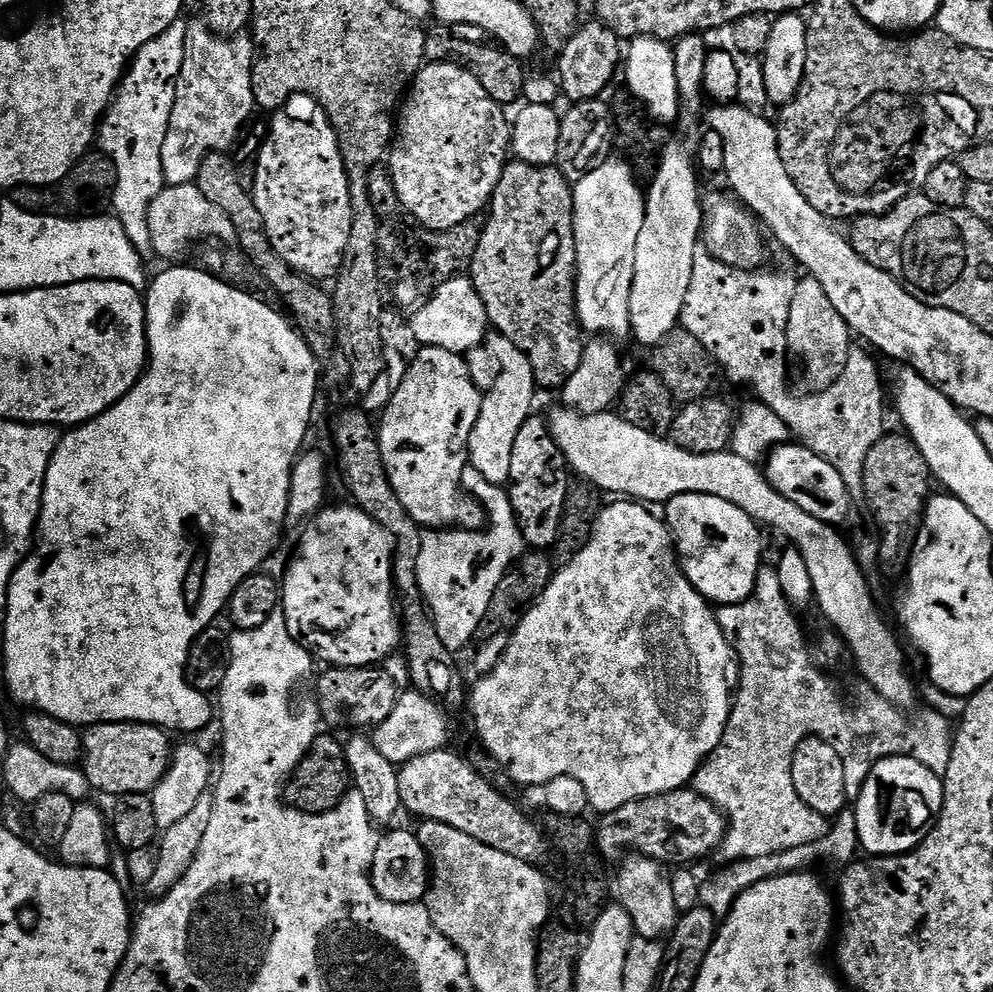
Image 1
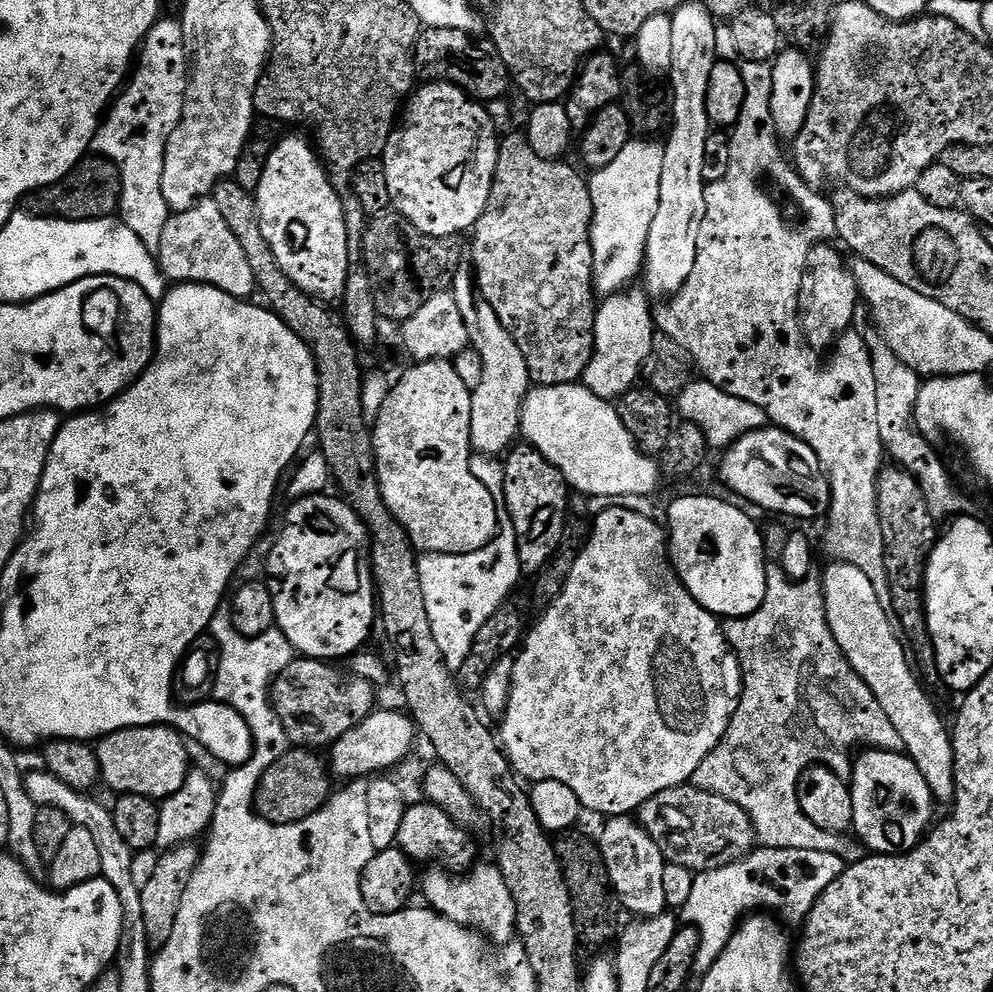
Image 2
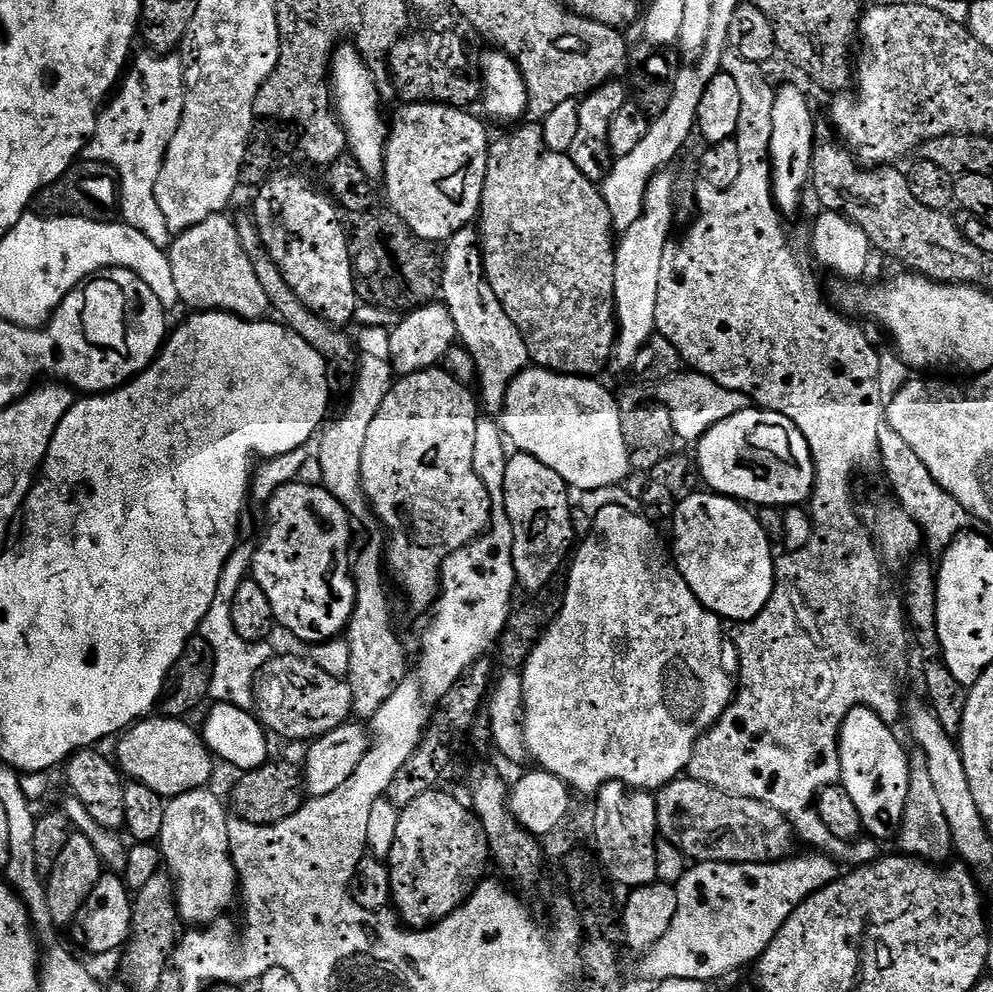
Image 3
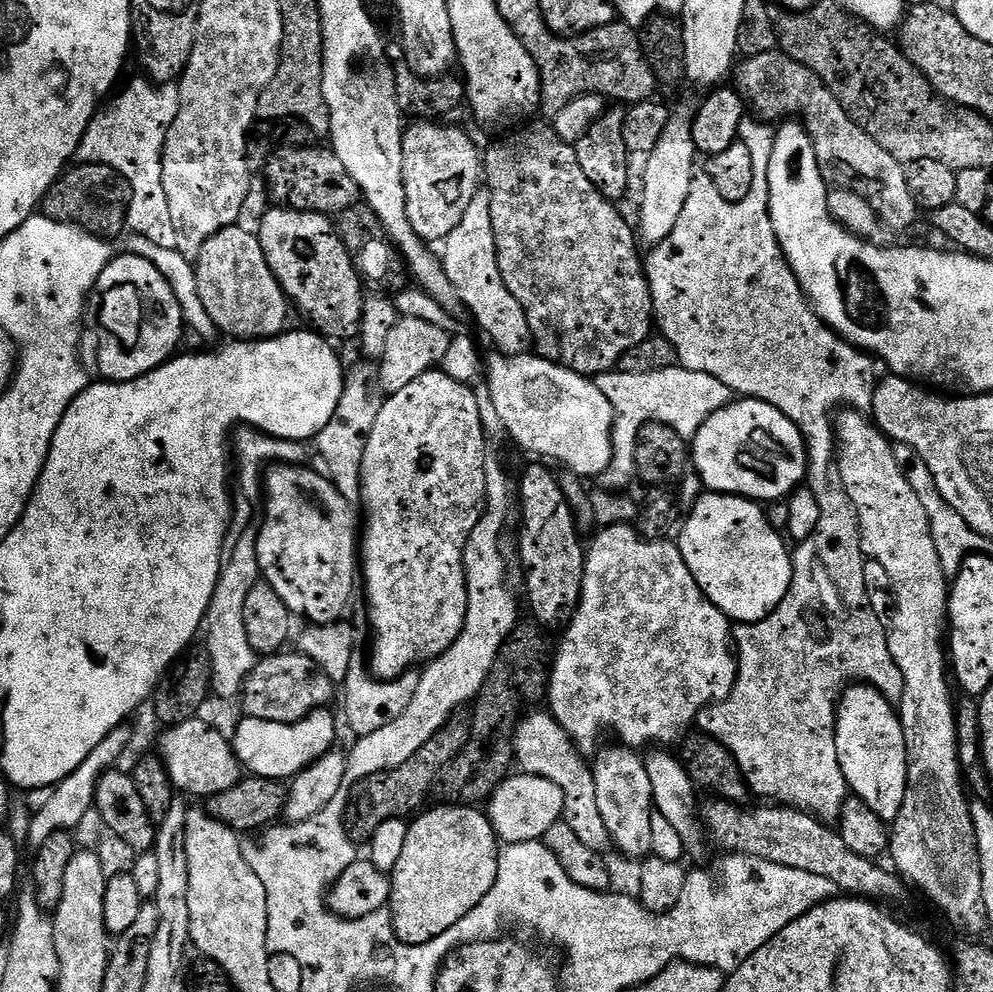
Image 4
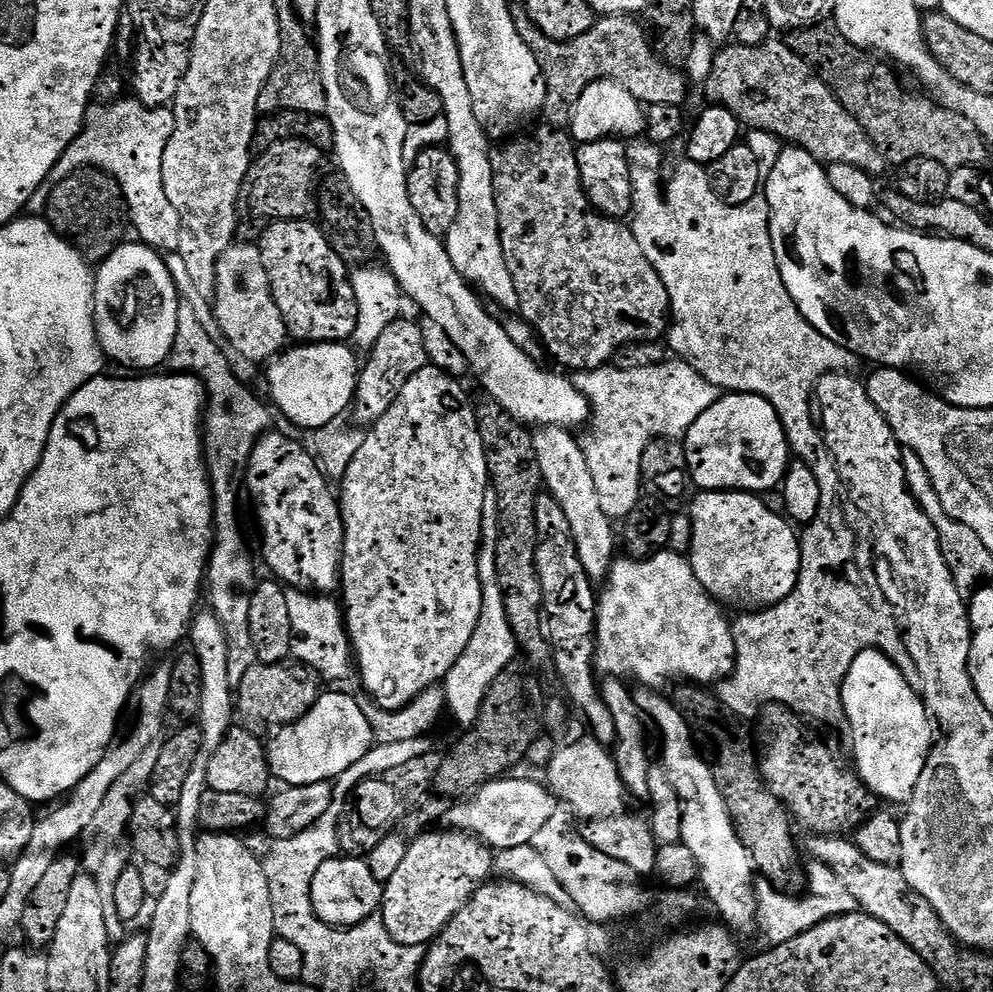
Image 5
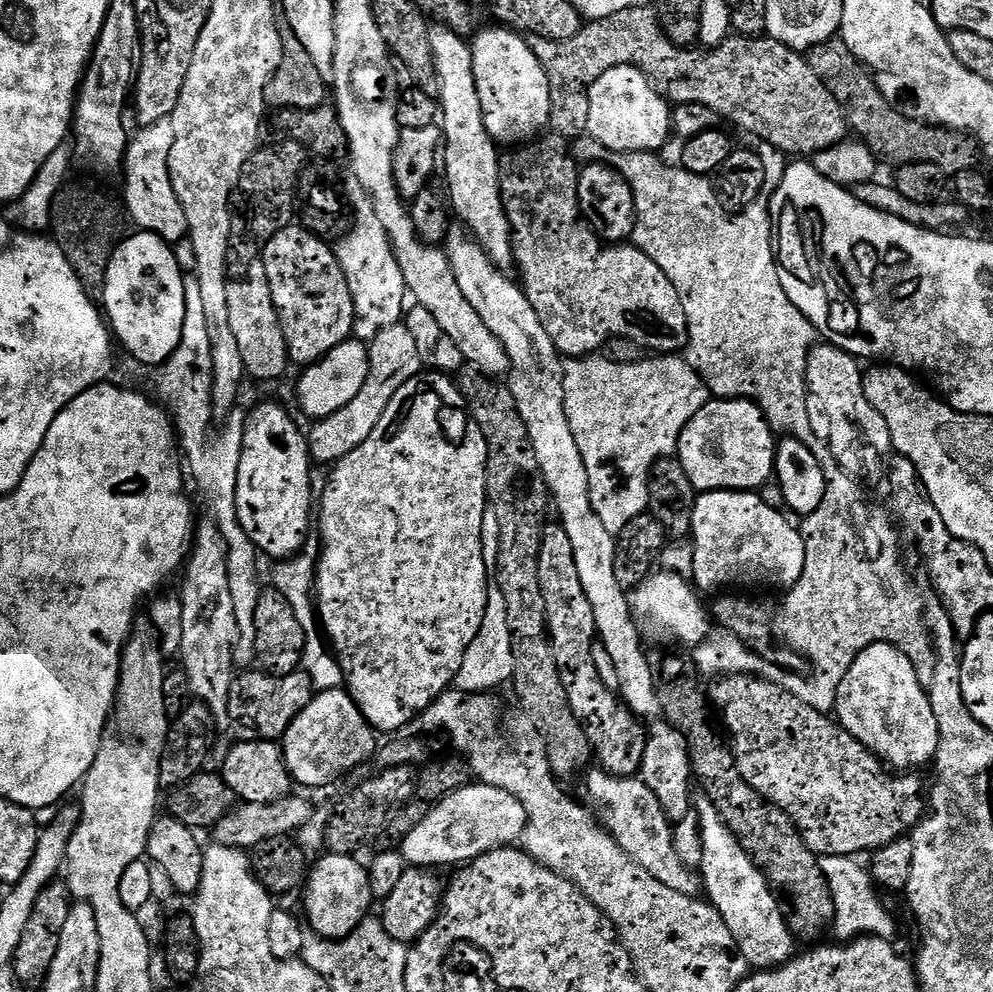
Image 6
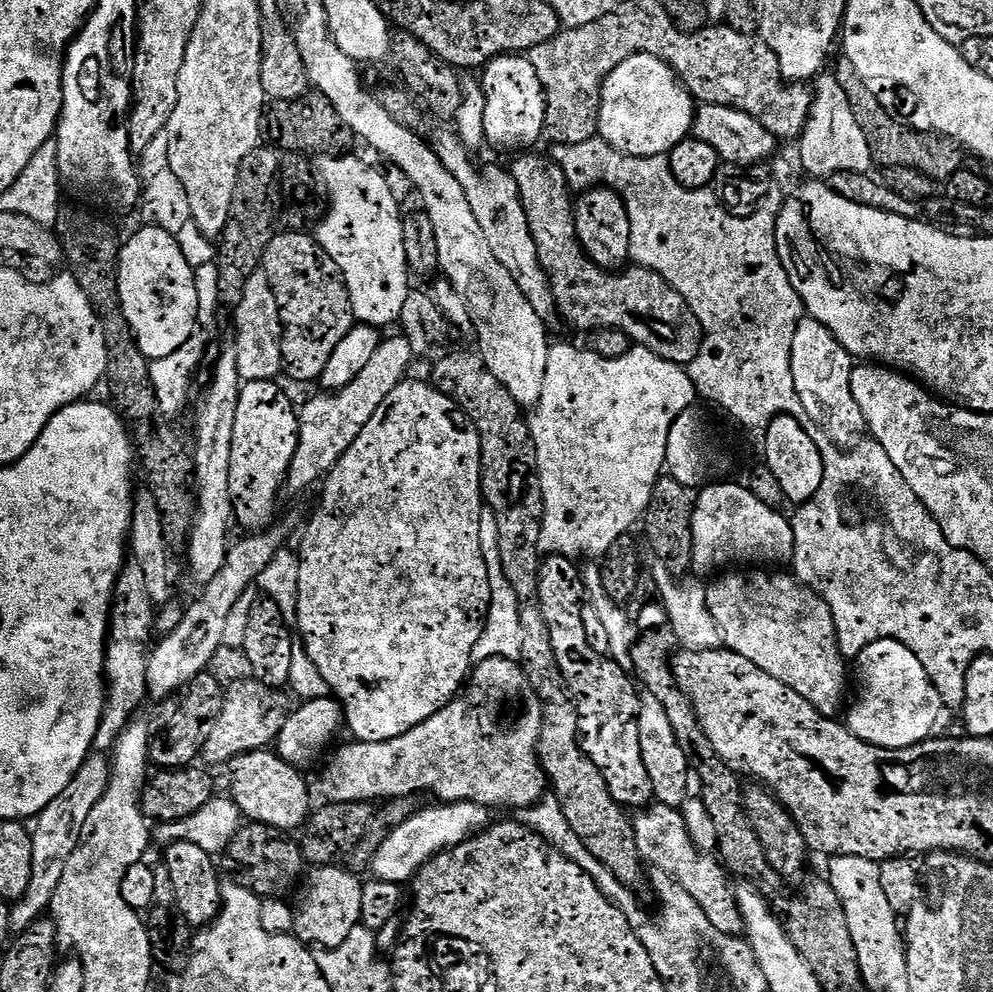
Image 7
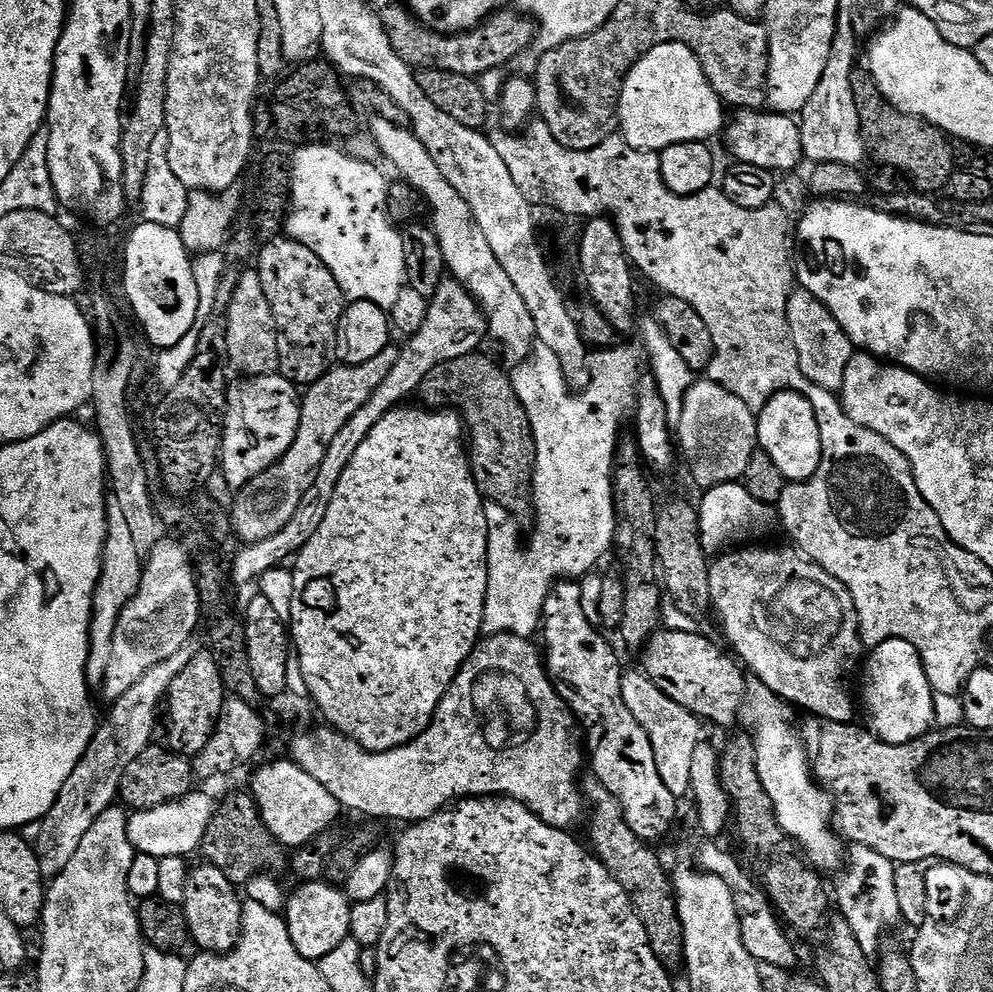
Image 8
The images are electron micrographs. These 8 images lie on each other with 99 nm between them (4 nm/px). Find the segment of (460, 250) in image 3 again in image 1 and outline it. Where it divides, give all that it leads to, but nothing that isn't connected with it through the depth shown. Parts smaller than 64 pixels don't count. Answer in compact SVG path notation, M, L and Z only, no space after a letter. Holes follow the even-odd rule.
M499 334L487 337L486 347L494 354L500 367L498 382L489 392L483 393L480 402L478 422L474 422L474 430L468 443L468 463L478 474L483 474L491 484L501 486L508 484L510 478L510 458L514 458L514 438L518 438L518 430L522 430L522 422L533 415L532 403L536 400L538 385L534 378L534 370L530 370L530 362L522 350L510 342L510 338Z

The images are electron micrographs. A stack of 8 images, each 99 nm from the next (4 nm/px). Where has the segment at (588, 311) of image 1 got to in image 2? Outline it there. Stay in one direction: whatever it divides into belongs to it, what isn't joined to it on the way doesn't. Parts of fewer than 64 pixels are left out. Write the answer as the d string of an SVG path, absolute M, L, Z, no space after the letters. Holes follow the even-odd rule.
M652 138L629 140L610 166L593 171L588 180L592 199L592 286L597 297L623 293L645 267L645 248L650 226L658 214L662 177L664 144L656 142Z

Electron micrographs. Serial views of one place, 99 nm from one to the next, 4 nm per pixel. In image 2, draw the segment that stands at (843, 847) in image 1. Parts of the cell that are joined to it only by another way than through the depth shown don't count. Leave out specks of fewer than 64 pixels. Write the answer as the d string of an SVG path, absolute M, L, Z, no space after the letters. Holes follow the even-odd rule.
M760 846L743 860L735 860L733 864L727 864L718 870L695 873L690 902L686 902L682 909L683 923L696 928L700 935L695 971L706 973L710 966L714 966L714 962L718 962L722 950L726 950L730 938L736 933L736 927L746 913L771 910L785 921L803 921L814 902L826 890L826 886L830 886L834 878L841 876L845 867L846 862L841 856L830 854L826 850Z

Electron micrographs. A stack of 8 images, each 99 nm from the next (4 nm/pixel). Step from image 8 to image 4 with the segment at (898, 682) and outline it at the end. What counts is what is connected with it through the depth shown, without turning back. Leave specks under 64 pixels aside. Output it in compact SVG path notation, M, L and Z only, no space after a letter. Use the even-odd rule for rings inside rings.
M869 684L851 685L838 705L836 740L838 762L849 789L870 806L878 818L895 822L900 817L908 789L908 751L893 701Z

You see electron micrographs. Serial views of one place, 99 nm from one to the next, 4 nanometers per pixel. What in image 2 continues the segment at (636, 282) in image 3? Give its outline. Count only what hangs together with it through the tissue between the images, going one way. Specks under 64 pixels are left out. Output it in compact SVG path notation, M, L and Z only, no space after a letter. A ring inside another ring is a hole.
M629 287L623 294L607 297L596 310L592 361L586 366L582 383L598 394L598 398L609 402L619 401L625 392L637 387L650 354L650 346L658 335L653 301L643 287L636 287Z

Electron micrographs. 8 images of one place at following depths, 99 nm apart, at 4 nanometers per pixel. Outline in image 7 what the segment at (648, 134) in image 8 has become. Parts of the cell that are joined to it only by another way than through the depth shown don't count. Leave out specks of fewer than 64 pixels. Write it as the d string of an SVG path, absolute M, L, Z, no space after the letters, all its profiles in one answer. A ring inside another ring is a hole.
M634 54L634 58L626 58L618 70L611 72L602 86L598 135L622 154L665 155L674 146L689 139L692 124L696 121L697 107L697 101L669 61L650 54Z

